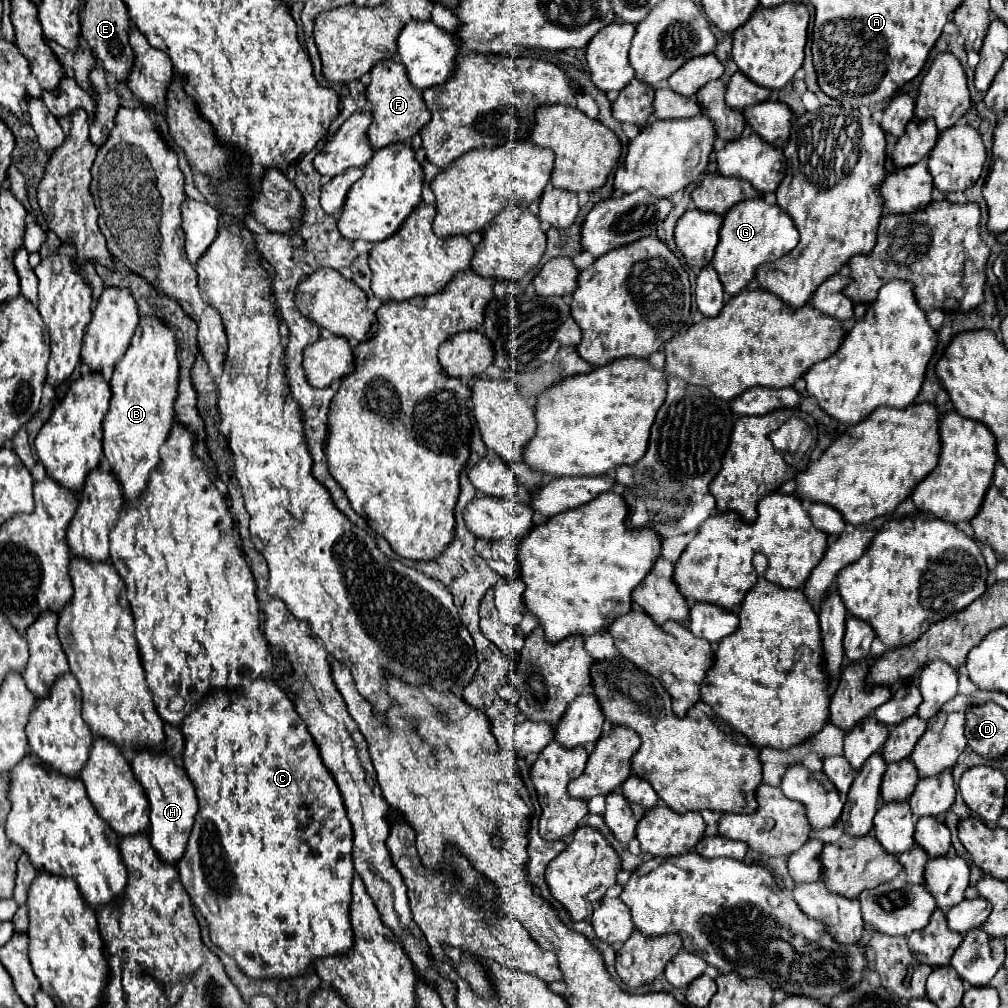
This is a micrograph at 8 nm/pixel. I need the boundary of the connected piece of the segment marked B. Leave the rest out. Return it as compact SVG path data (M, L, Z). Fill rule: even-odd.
M155 315L139 317L131 343L109 381L113 397L103 421L103 453L123 487L125 501L143 493L151 467L159 463L159 447L165 443L175 419L177 377L177 343L171 327Z

